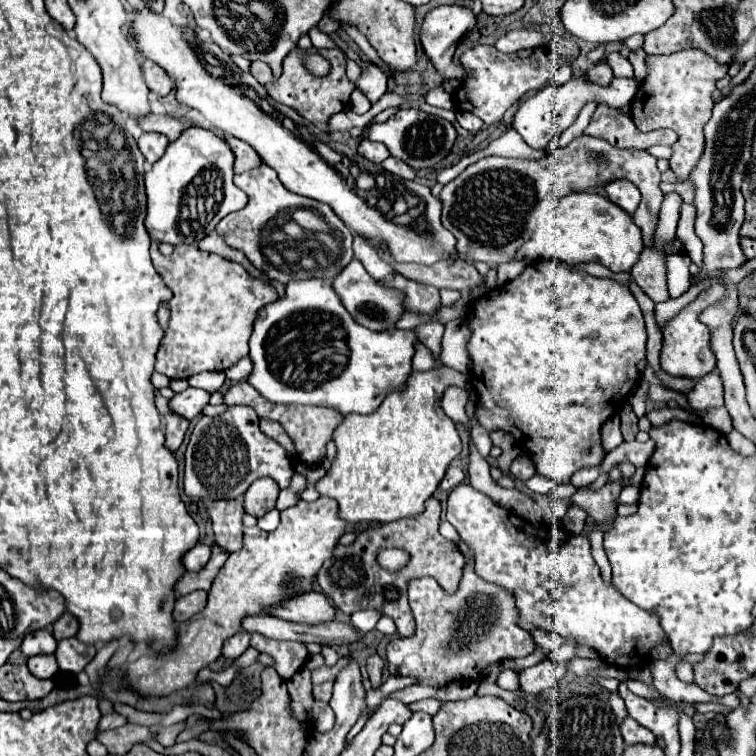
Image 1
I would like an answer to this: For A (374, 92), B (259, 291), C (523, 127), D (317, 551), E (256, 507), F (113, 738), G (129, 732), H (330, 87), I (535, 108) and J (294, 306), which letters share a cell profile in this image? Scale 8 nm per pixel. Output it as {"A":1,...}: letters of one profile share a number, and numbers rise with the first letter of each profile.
{"A":1,"B":2,"C":3,"D":4,"E":5,"F":6,"G":6,"H":7,"I":3,"J":8}

